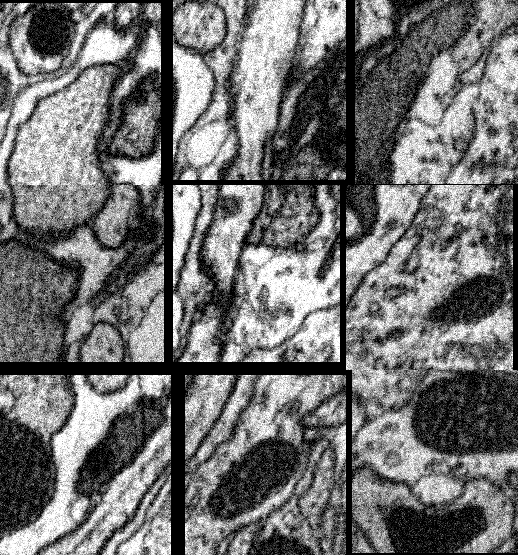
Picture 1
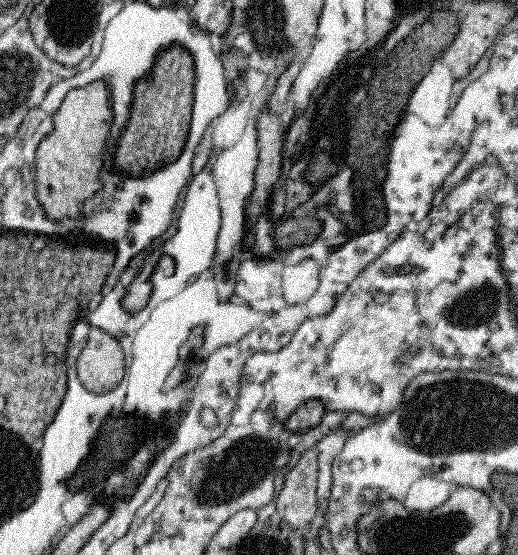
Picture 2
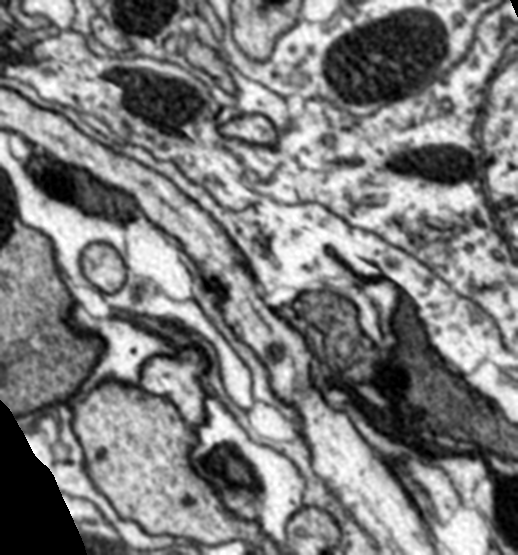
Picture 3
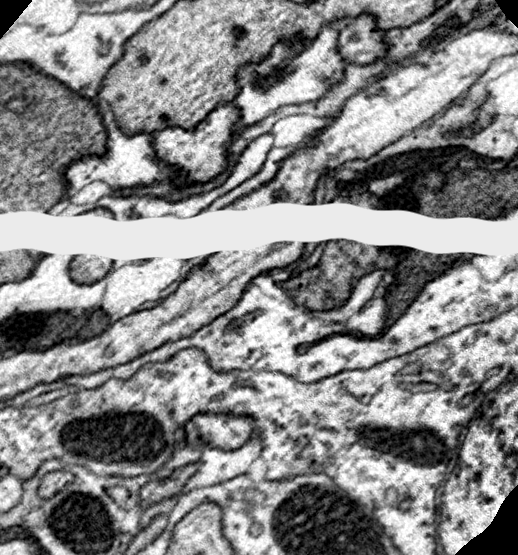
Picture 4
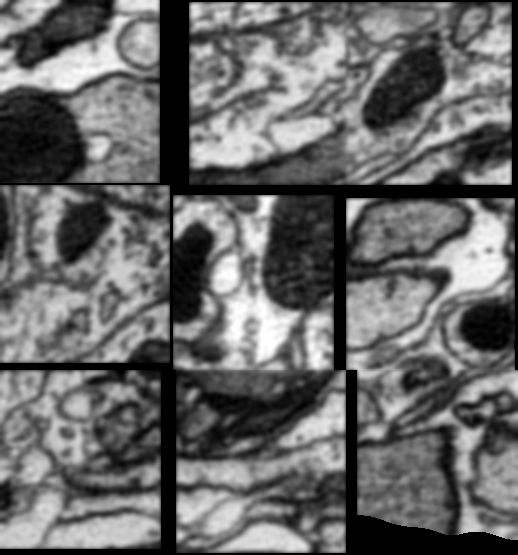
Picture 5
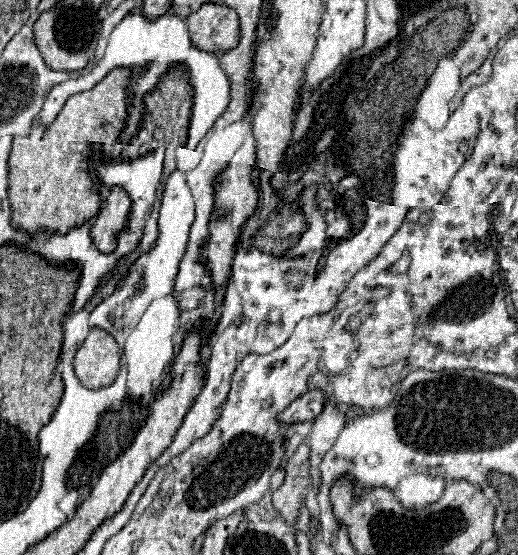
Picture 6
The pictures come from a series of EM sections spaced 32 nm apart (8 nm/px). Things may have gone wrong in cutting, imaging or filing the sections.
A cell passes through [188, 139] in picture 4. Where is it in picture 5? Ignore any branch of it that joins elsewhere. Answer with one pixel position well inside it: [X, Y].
[489, 409]

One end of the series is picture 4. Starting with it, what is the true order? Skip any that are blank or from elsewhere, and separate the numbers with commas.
4, 3, 1, 6, 5, 2

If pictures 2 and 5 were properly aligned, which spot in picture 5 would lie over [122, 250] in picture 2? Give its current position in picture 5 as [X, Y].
[453, 418]

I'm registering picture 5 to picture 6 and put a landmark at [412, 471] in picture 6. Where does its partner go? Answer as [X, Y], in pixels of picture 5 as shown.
[243, 285]

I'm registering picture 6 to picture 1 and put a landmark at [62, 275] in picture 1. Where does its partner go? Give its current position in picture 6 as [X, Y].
[57, 283]

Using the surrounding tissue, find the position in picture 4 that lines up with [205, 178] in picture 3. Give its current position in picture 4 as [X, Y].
[163, 373]

